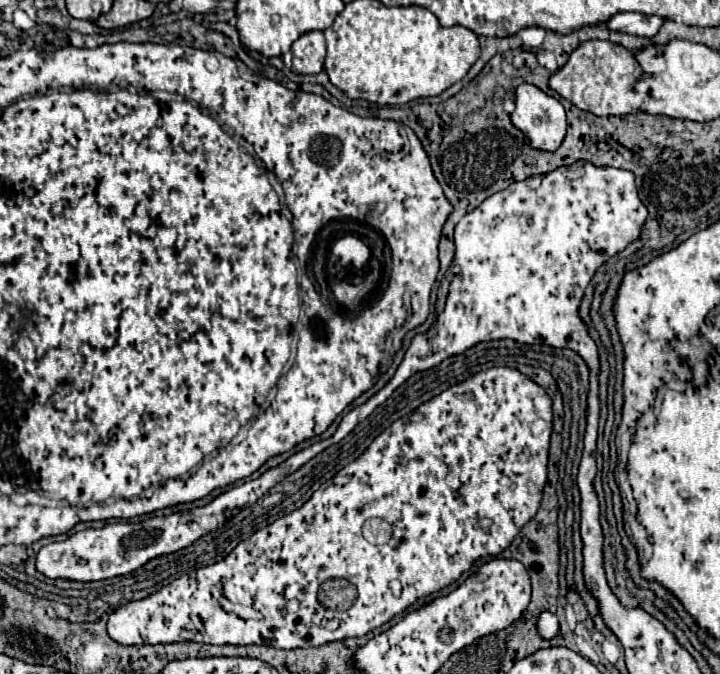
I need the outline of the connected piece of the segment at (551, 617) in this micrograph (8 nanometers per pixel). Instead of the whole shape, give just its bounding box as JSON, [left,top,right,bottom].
[537,610,559,640]

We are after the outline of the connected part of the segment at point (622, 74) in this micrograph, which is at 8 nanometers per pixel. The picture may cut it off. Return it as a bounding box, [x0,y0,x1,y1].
[549,40,645,116]

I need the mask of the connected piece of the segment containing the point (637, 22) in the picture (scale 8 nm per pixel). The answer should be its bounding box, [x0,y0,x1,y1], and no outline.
[605,12,663,38]

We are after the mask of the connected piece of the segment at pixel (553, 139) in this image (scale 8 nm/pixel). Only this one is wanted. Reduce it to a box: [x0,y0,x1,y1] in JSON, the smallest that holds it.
[511,84,567,152]

